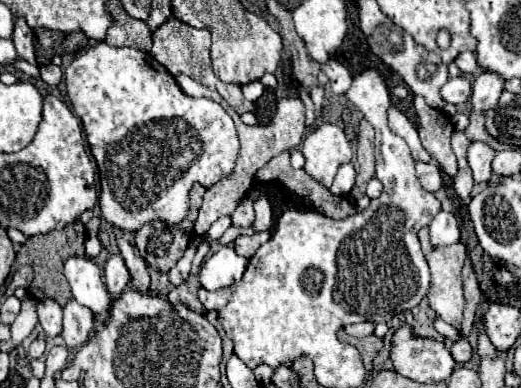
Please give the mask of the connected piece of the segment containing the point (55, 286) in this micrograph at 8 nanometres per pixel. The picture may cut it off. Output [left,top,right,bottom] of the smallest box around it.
[17,219,85,305]

